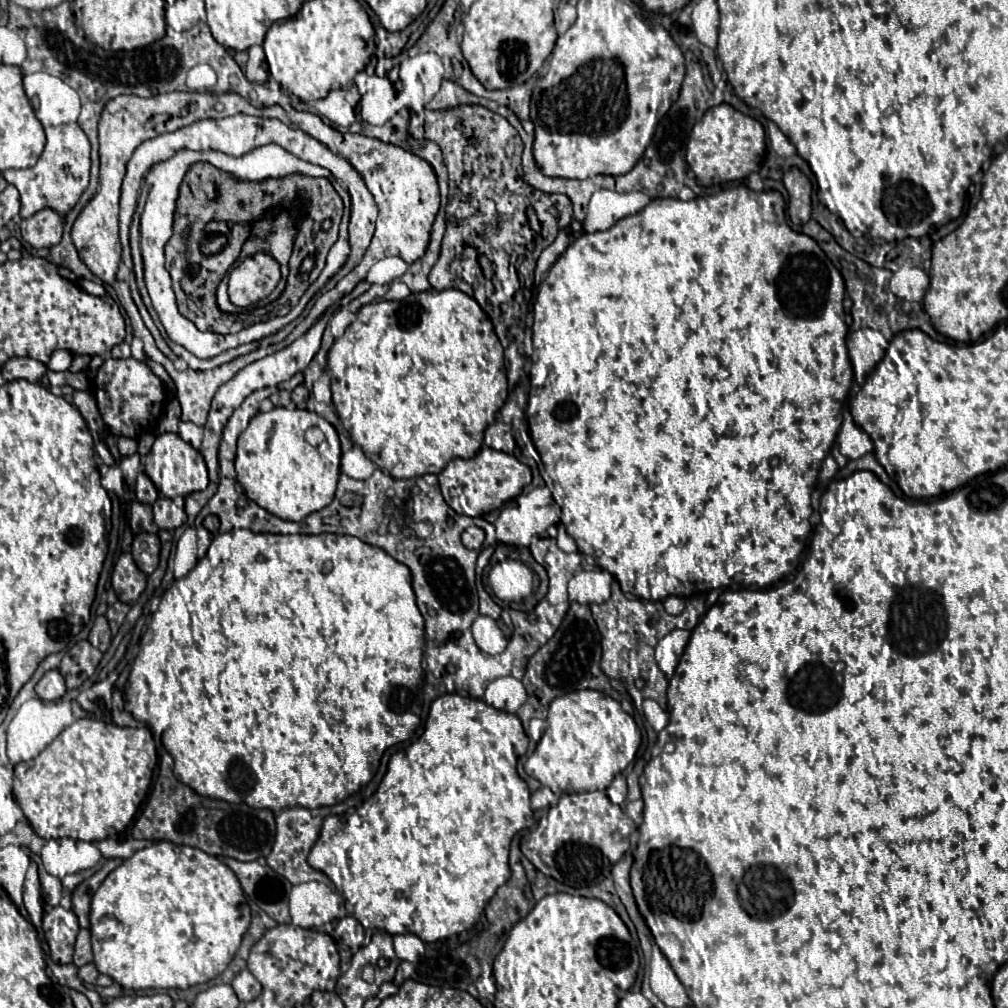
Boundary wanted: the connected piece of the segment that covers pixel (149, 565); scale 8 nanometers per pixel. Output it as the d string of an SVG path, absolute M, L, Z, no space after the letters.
M140 533L134 537L132 543L132 557L138 569L146 575L150 575L158 567L158 555L160 555L160 539L154 533Z

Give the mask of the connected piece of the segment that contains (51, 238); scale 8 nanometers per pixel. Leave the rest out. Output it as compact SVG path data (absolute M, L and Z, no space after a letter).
M42 209L30 219L20 221L22 237L36 249L58 245L62 239L62 219L52 209Z

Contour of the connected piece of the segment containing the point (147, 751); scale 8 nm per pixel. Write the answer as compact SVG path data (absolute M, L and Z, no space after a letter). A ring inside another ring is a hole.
M78 719L34 759L14 767L14 797L42 839L72 837L80 841L102 841L122 833L133 819L138 819L135 816L142 813L140 807L146 804L144 799L150 796L148 792L158 779L154 770L156 757L156 745L148 727L118 727L96 719Z

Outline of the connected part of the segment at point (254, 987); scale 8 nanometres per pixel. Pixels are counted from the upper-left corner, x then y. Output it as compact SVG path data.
M248 969L240 971L230 985L236 991L240 1001L252 1001L262 993L262 985L256 981L256 977Z

